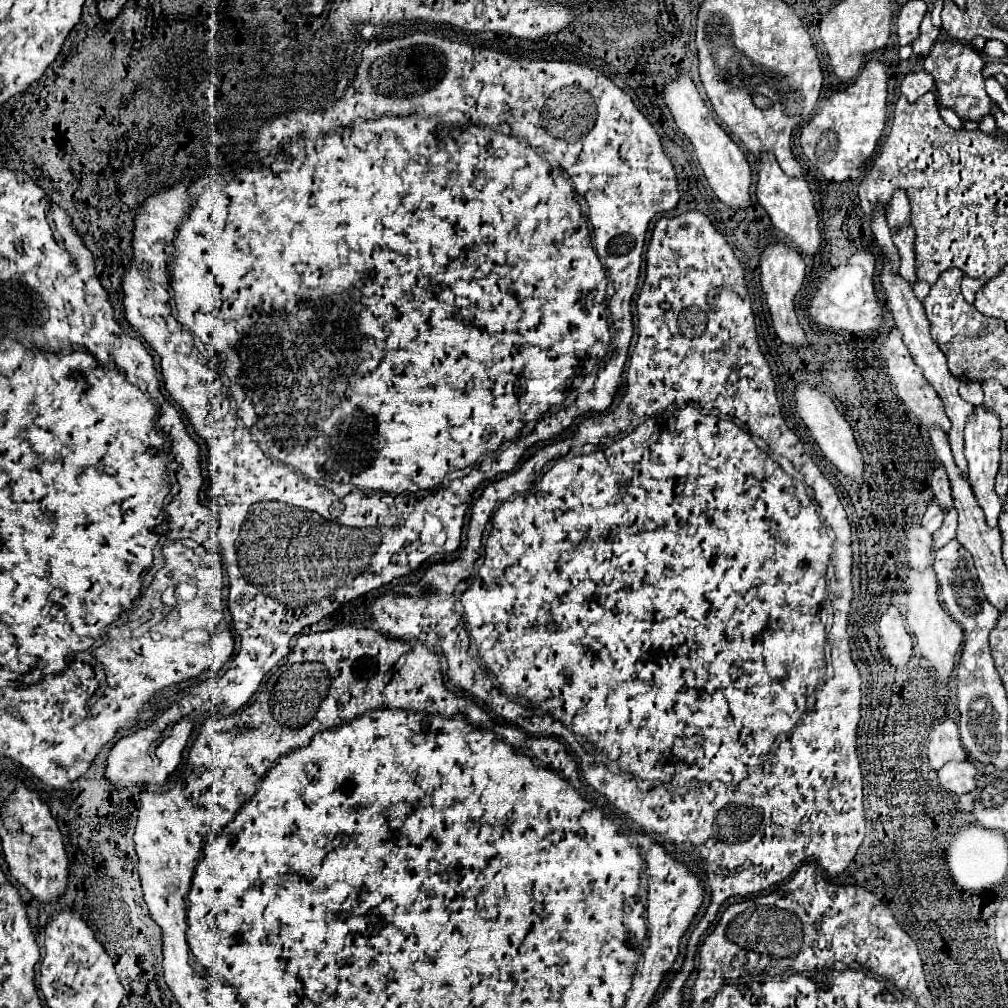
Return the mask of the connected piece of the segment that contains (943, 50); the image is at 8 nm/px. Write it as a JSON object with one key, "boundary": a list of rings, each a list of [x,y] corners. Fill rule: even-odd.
{"boundary":[[[943,41],[935,43],[929,51],[929,55],[923,61],[923,69],[933,75],[935,79],[935,89],[937,89],[937,99],[943,107],[953,109],[961,119],[967,121],[981,121],[985,115],[991,115],[993,107],[999,107],[985,91],[985,77],[983,77],[983,67],[985,59],[977,49],[965,43],[957,41]]]}

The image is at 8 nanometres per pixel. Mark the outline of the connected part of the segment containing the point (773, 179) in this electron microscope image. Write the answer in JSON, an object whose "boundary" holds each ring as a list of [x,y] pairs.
{"boundary":[[[763,155],[761,159],[761,169],[759,169],[759,183],[757,183],[757,199],[761,207],[767,211],[773,227],[781,231],[787,239],[791,239],[801,253],[805,255],[815,255],[821,247],[821,229],[819,229],[819,219],[817,211],[813,205],[813,195],[805,179],[797,177],[787,177],[781,167],[777,165],[773,155]]]}

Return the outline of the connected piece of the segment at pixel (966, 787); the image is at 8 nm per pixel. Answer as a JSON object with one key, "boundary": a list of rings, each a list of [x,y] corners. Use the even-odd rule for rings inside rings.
{"boundary":[[[969,760],[949,762],[939,769],[939,783],[953,794],[969,793],[977,787],[977,769]]]}

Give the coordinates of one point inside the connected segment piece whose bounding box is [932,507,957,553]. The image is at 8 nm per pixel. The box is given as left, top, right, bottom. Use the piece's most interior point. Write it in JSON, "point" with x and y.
{"point":[948,530]}

